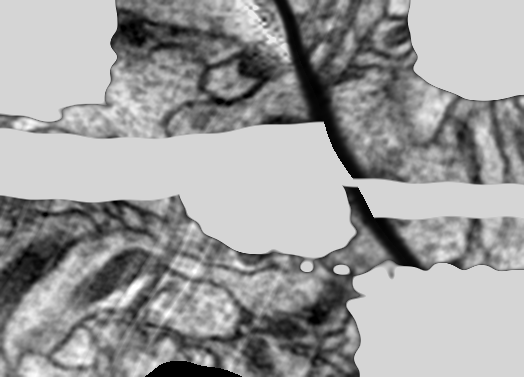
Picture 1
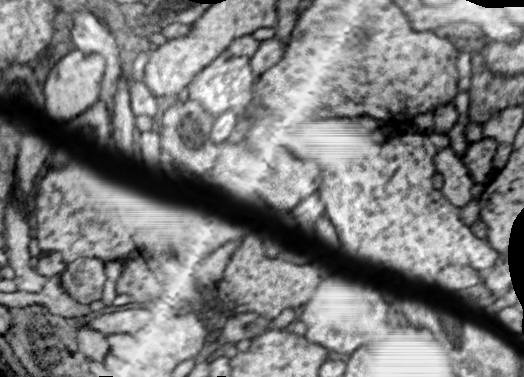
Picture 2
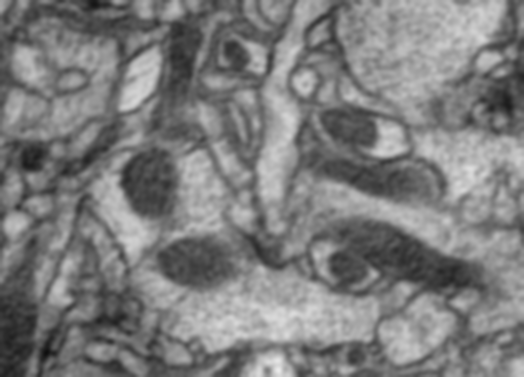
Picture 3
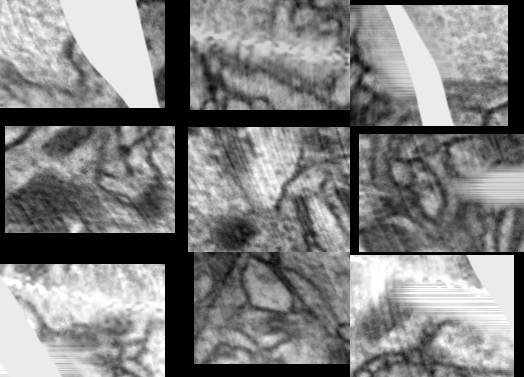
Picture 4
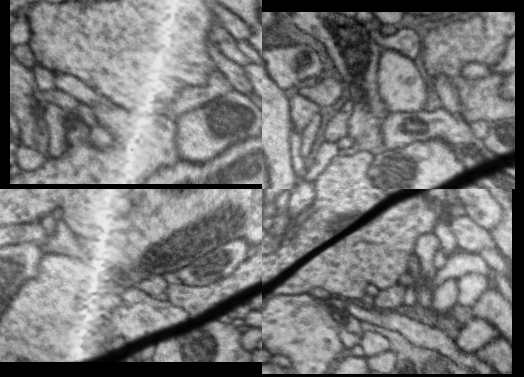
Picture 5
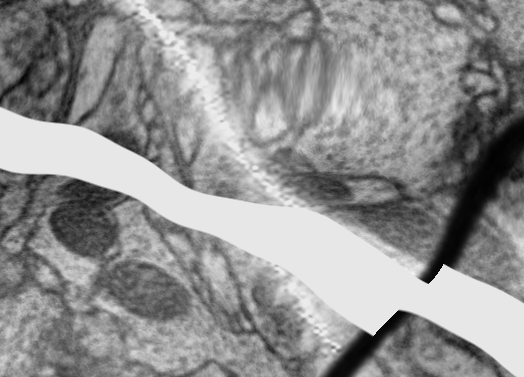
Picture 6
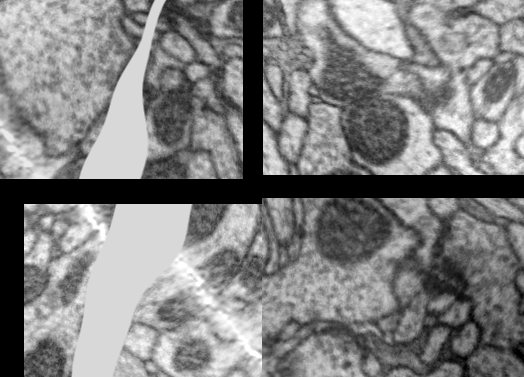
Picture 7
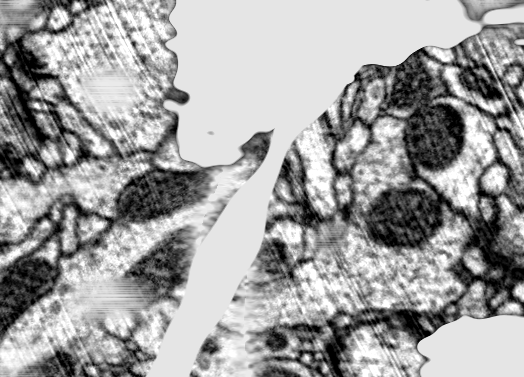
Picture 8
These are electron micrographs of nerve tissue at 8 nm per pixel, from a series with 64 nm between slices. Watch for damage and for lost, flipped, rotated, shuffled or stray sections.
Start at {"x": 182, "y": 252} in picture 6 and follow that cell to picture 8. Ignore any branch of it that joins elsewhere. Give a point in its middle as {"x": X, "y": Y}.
{"x": 348, "y": 148}

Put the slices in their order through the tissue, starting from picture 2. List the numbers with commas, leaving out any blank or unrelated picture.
2, 1, 4, 5, 3, 8, 7, 6

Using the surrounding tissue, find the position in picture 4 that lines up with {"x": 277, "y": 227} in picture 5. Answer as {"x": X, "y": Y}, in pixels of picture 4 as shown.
{"x": 127, "y": 201}

